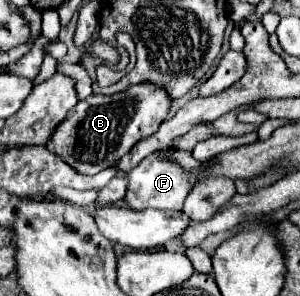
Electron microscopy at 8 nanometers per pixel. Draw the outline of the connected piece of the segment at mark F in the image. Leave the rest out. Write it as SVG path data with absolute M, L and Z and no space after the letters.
M160 151L146 156L134 170L130 170L126 178L128 178L128 190L124 194L124 204L130 210L146 210L146 208L182 210L184 198L194 186L194 180L188 176L188 172L178 162L164 158Z

